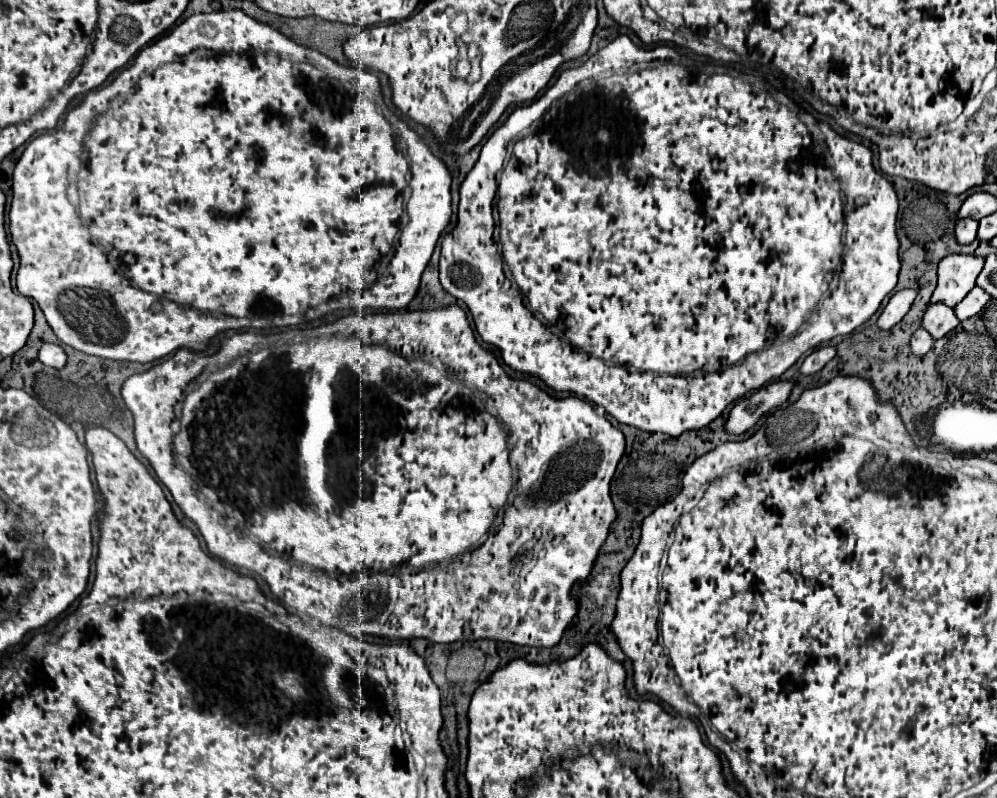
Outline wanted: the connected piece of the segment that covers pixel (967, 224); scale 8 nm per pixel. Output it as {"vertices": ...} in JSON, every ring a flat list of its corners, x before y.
{"vertices":[[972,218,958,220,958,224,956,224,956,240,958,240,958,244,974,242,976,232,978,232,978,220,972,220]]}

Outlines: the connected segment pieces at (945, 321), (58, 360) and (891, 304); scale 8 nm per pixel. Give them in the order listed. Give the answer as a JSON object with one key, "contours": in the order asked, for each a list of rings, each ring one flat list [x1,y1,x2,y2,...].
{"contours":[[[938,302,938,304,930,304,926,314,924,314,924,320,922,320,922,326,928,328,928,332,932,332,934,338,942,338,946,336,948,332,952,332,956,326,960,324,960,320,956,318,954,314,954,308]],[[44,344,38,352,38,360,46,366,52,366,52,368,64,368,66,354,58,344]],[[904,288,904,290,894,292,892,298,888,300,888,304,884,306,880,318,878,318,878,328,888,330,894,324,898,324,908,314,916,296,918,296,918,290,914,290,914,288]]]}

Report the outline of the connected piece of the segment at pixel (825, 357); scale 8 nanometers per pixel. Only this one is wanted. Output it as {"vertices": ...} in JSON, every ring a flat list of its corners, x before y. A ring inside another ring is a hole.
{"vertices":[[824,346,824,348,814,350,814,352,804,360,804,364,800,366,800,374,810,376,810,374,820,372,820,370,834,358,834,354,836,354,836,348,832,348,832,346]]}

